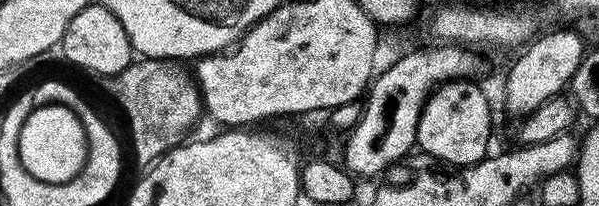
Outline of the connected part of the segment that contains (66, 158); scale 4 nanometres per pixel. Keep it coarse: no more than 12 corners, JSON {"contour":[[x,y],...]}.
{"contour":[[40,105],[20,125],[20,164],[64,183],[90,146],[69,107]]}

